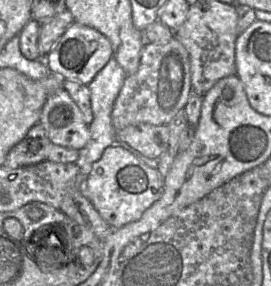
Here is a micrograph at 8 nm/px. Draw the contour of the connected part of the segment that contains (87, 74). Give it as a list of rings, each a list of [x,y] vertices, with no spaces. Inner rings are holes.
[[[75,22],[44,58],[44,62],[52,73],[89,85],[112,57],[112,45],[106,36],[92,27]]]

